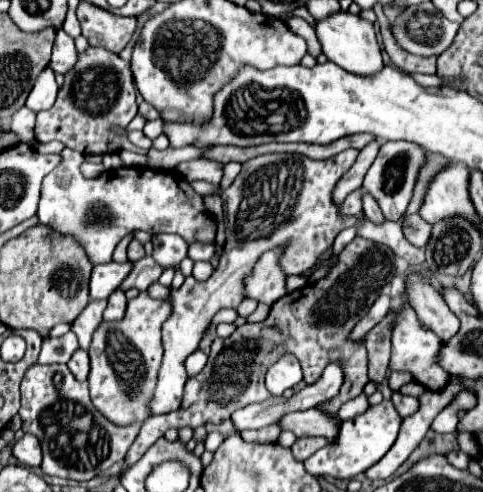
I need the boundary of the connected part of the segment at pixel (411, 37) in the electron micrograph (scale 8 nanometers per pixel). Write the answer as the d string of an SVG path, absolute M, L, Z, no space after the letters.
M432 2L408 6L392 26L396 42L416 56L440 56L454 40L460 24L454 24Z

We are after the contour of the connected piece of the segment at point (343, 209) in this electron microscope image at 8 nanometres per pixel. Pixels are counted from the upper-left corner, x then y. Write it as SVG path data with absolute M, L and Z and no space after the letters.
M362 189L350 193L345 201L339 205L340 214L345 216L357 216L362 211Z

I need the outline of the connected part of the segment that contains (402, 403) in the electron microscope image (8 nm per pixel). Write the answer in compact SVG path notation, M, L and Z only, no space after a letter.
M394 392L394 394L392 394L392 402L394 402L394 406L396 406L398 412L416 412L416 406L418 406L416 400L418 400L418 398L414 398L414 396L404 396L404 394L400 394L400 392Z

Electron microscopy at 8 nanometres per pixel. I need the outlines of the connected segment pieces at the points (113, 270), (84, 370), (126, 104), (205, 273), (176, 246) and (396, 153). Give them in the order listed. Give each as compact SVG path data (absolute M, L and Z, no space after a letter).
M108 262L108 264L98 264L92 270L90 276L90 298L108 298L114 288L120 286L120 282L128 276L132 270L132 262L118 264L118 262Z
M76 350L74 356L72 356L70 362L68 362L68 368L70 368L70 372L74 374L74 378L76 378L78 382L84 382L86 376L90 374L90 358L88 358L88 352Z
M106 48L86 50L86 76L72 70L66 74L66 82L58 92L58 98L50 110L38 112L36 140L52 142L58 140L66 148L86 154L108 154L108 152L133 151L146 154L126 138L114 134L114 126L126 126L136 116L136 90L130 66L114 52Z
M196 262L192 276L194 276L196 280L206 280L206 278L210 278L212 272L214 272L214 268L212 268L210 262Z
M156 234L152 236L152 240L154 240L152 258L162 268L176 268L186 258L188 244L182 240L182 236L177 234Z
M404 140L382 144L374 164L366 172L362 188L374 196L374 200L382 208L382 214L386 220L400 220L404 216L404 212L410 204L410 198L412 198L412 192L414 192L418 174L424 164L426 164L426 150L418 148L418 144L410 144Z

